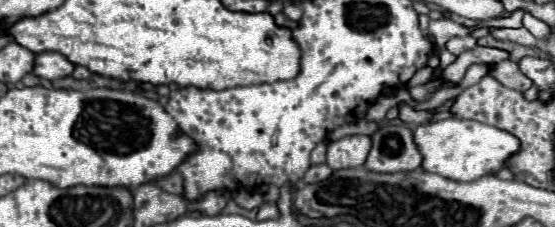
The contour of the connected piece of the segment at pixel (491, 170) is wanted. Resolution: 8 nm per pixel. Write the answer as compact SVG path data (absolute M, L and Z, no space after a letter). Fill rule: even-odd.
M457 118L421 124L413 130L413 140L417 142L417 150L421 150L421 168L425 172L441 174L457 182L471 182L481 176L495 174L499 168L505 166L507 158L519 150L519 140L513 134L489 124L481 124L477 120Z

